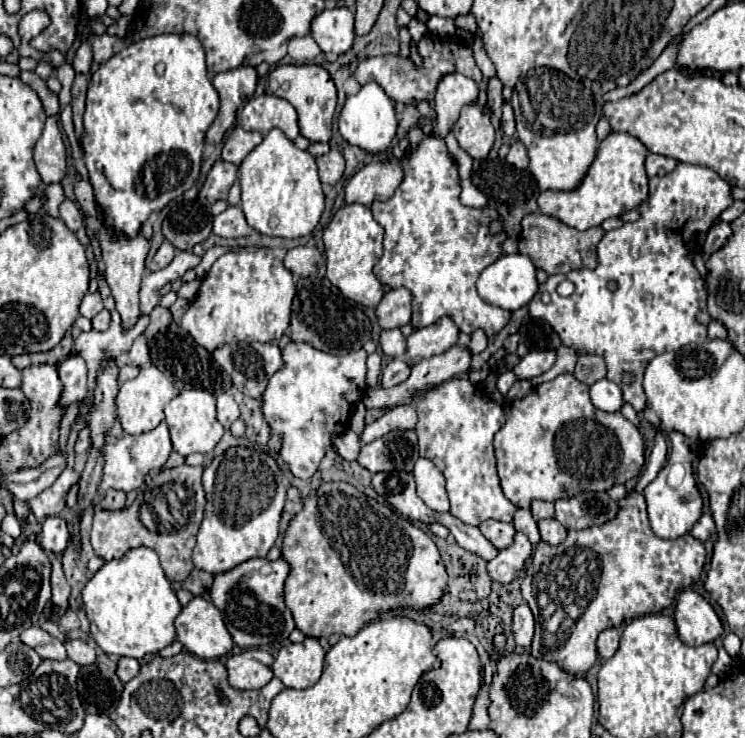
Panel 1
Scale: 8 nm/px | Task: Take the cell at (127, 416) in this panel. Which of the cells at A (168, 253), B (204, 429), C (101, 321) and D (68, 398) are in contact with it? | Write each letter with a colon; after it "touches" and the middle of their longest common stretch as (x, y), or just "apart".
A: apart
B: touches (168, 402)
C: apart
D: apart

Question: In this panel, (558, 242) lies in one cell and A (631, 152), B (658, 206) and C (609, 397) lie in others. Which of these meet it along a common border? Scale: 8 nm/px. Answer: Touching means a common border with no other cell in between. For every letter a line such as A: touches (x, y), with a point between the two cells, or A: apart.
A: touches (567, 224)
B: touches (583, 266)
C: apart

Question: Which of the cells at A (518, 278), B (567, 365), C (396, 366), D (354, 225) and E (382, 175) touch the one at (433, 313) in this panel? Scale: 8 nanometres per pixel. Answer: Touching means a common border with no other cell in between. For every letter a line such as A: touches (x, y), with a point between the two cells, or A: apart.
A: touches (478, 291)
B: apart
C: apart
D: touches (382, 245)
E: touches (395, 188)

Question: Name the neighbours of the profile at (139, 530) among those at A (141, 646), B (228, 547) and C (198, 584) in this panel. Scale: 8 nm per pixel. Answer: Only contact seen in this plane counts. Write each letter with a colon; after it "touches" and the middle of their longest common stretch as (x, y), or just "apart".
A: touches (154, 552)
B: touches (202, 517)
C: touches (186, 577)

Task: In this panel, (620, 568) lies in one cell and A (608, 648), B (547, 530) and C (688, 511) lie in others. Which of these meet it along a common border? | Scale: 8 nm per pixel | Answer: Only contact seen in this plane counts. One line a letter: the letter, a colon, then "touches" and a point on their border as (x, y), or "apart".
A: touches (598, 637)
B: touches (555, 544)
C: touches (650, 524)

